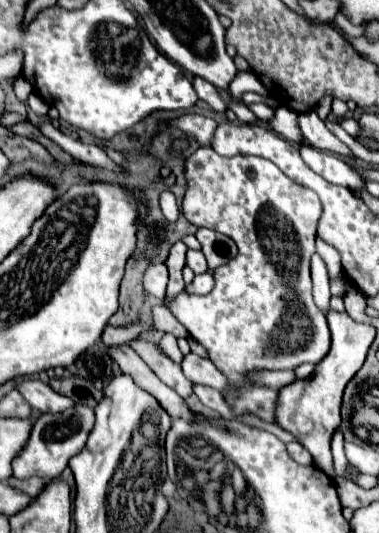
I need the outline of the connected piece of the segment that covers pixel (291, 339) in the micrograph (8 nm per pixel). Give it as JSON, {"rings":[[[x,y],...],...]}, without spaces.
{"rings":[[[199,148],[195,150],[187,160],[185,160],[185,180],[187,180],[187,192],[185,192],[185,198],[183,198],[183,216],[195,224],[197,228],[211,228],[211,230],[217,230],[221,234],[227,234],[229,238],[235,240],[235,244],[239,246],[239,260],[231,260],[227,262],[225,266],[219,266],[215,272],[213,272],[213,278],[215,278],[215,288],[205,294],[205,296],[197,296],[197,294],[185,294],[181,292],[175,300],[171,302],[165,302],[167,308],[177,316],[177,320],[187,328],[189,336],[193,336],[201,346],[205,346],[205,350],[209,352],[209,358],[211,362],[229,378],[231,384],[235,386],[241,386],[239,388],[239,394],[237,398],[227,398],[227,402],[231,404],[231,408],[241,414],[241,412],[253,412],[257,416],[261,416],[263,420],[267,422],[273,422],[273,406],[275,406],[275,398],[277,396],[269,396],[269,388],[259,388],[255,386],[253,382],[249,382],[245,378],[245,374],[249,370],[261,370],[261,368],[267,368],[267,370],[293,370],[297,368],[299,364],[305,364],[305,362],[311,362],[311,364],[317,364],[321,362],[321,358],[325,358],[325,354],[329,352],[329,328],[327,328],[327,320],[325,320],[325,314],[317,308],[317,304],[313,302],[313,296],[311,296],[311,274],[309,274],[309,260],[311,256],[315,254],[315,238],[317,238],[317,220],[321,216],[321,202],[317,198],[317,194],[305,186],[299,186],[295,184],[291,178],[287,178],[273,162],[265,160],[265,158],[259,158],[259,156],[233,156],[233,158],[223,158],[219,154],[215,154],[213,150],[209,148]]]}

